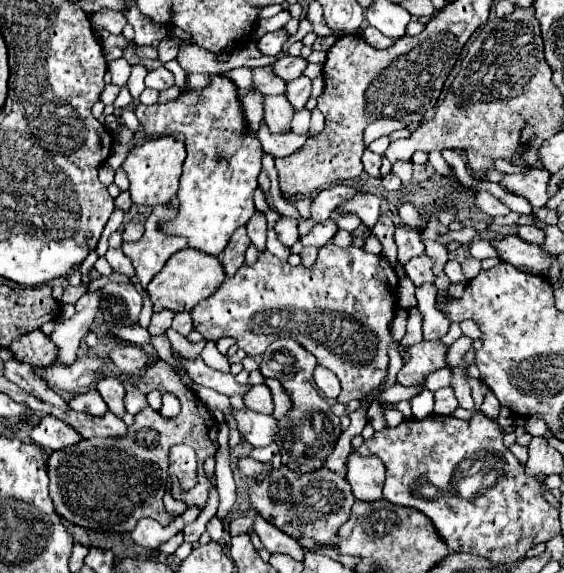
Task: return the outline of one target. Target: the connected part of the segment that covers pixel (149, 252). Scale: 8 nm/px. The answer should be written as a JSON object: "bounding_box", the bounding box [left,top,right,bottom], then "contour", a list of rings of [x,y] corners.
{"bounding_box":[121,206,186,289],"contour":[[[158,206],[152,210],[150,218],[146,220],[146,234],[138,242],[124,242],[121,249],[124,254],[130,252],[136,266],[136,278],[145,289],[148,282],[162,270],[166,260],[186,248],[186,238],[178,236],[164,236],[158,230],[158,218],[162,214],[170,214],[170,206]]]}

